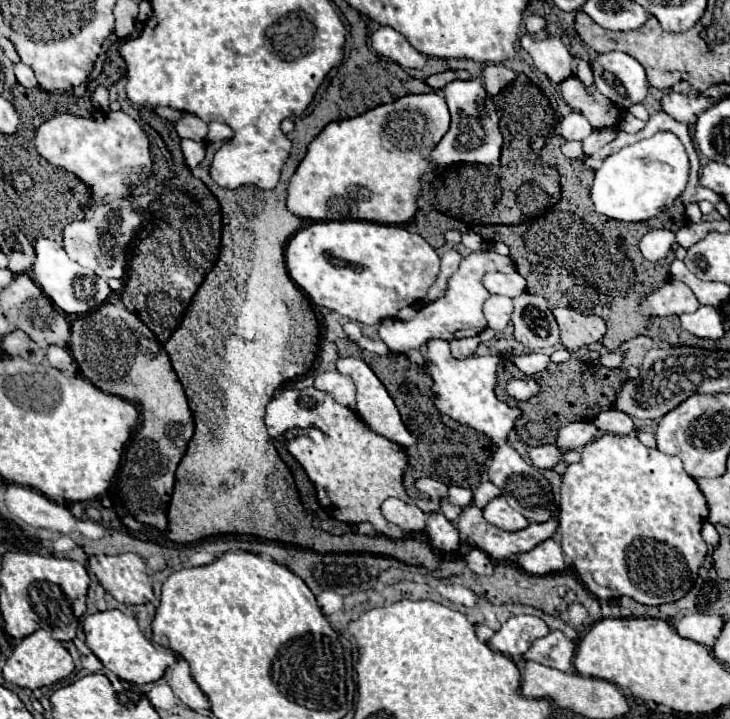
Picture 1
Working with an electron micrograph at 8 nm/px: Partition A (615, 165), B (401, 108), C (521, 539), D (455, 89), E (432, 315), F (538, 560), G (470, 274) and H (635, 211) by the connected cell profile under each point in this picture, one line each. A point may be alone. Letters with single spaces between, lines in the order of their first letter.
A H
B
C
D
E G
F

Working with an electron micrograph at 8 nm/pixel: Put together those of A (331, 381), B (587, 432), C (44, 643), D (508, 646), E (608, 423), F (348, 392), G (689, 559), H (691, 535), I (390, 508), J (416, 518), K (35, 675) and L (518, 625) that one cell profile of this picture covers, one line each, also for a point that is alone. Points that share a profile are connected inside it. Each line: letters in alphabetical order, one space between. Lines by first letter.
A F
B
C K
D L
E
G H
I J

